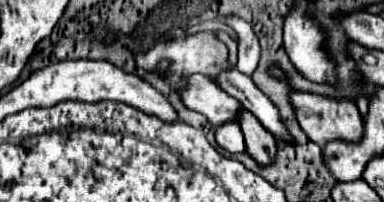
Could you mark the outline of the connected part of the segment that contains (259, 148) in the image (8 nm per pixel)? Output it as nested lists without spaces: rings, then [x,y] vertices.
[[[246,108],[238,110],[238,124],[242,128],[244,134],[244,142],[246,142],[246,150],[250,152],[250,156],[254,156],[254,160],[258,164],[270,164],[274,162],[274,154],[276,154],[276,140],[274,136],[258,122],[258,118],[254,118],[254,114]]]

